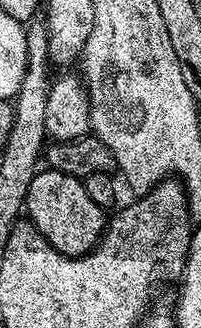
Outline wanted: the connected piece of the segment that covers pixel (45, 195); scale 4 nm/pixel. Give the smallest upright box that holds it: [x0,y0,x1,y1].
[24,168,108,258]

